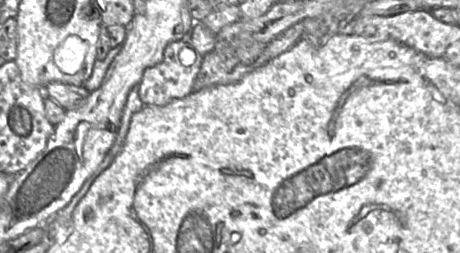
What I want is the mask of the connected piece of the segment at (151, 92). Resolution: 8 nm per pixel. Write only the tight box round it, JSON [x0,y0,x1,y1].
[137,40,202,106]

